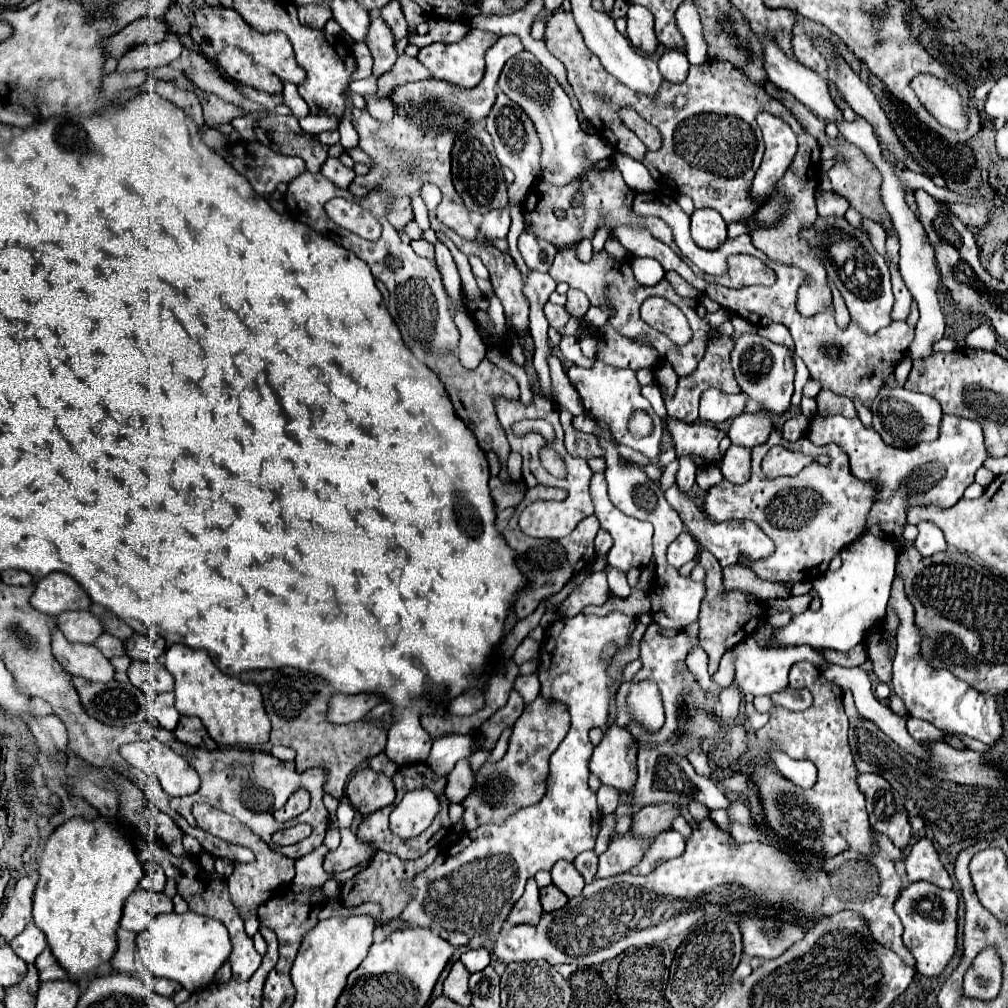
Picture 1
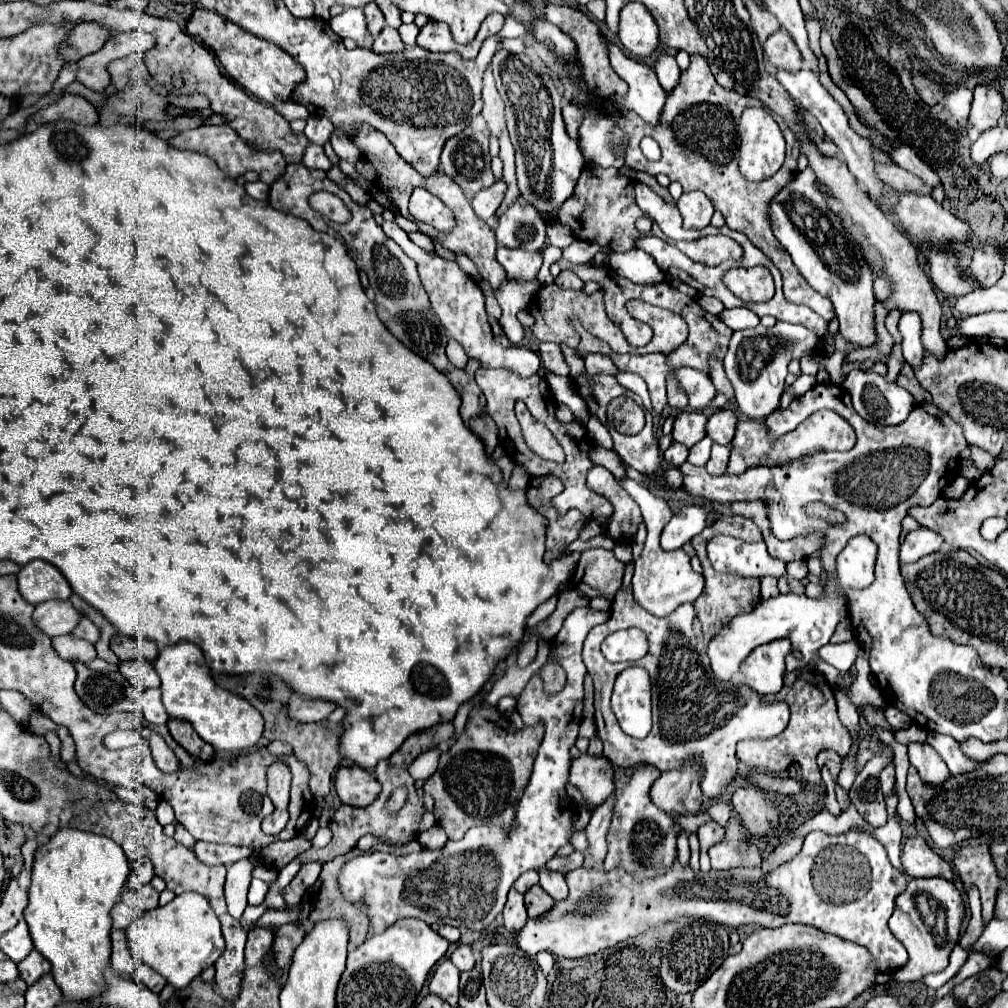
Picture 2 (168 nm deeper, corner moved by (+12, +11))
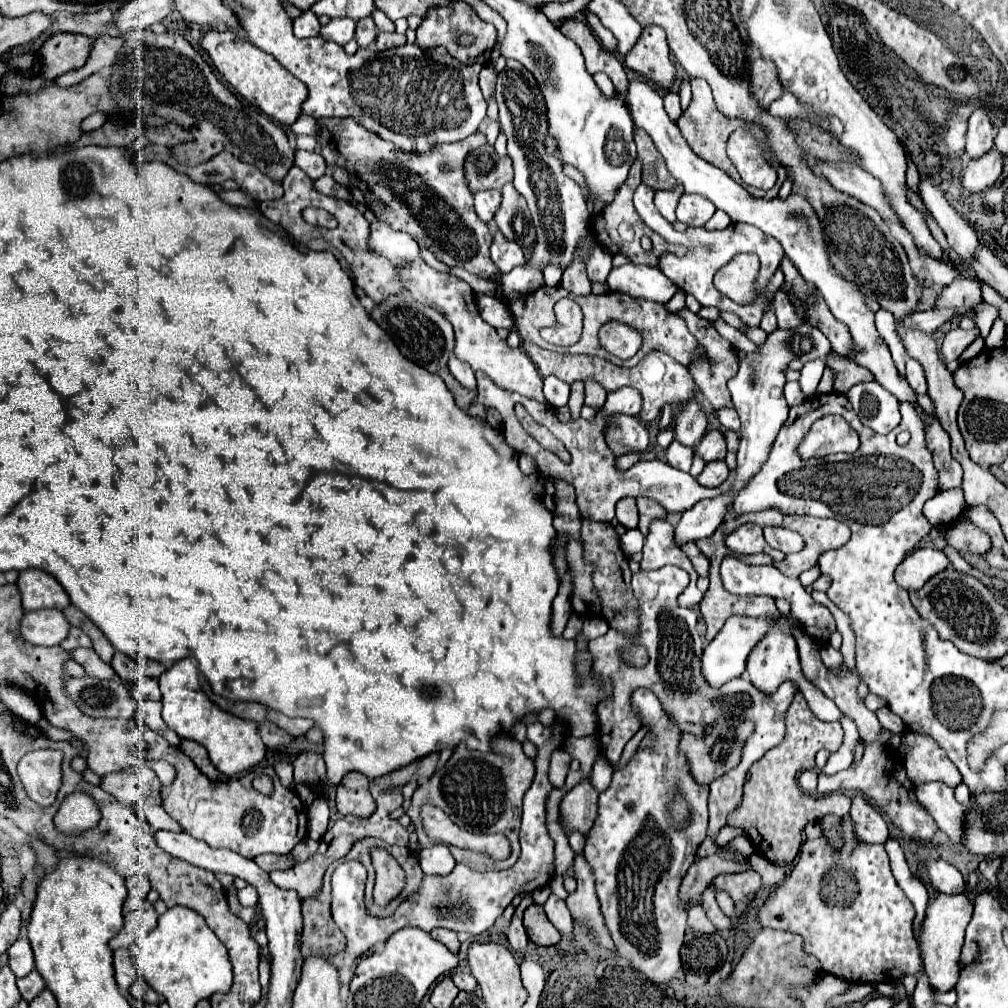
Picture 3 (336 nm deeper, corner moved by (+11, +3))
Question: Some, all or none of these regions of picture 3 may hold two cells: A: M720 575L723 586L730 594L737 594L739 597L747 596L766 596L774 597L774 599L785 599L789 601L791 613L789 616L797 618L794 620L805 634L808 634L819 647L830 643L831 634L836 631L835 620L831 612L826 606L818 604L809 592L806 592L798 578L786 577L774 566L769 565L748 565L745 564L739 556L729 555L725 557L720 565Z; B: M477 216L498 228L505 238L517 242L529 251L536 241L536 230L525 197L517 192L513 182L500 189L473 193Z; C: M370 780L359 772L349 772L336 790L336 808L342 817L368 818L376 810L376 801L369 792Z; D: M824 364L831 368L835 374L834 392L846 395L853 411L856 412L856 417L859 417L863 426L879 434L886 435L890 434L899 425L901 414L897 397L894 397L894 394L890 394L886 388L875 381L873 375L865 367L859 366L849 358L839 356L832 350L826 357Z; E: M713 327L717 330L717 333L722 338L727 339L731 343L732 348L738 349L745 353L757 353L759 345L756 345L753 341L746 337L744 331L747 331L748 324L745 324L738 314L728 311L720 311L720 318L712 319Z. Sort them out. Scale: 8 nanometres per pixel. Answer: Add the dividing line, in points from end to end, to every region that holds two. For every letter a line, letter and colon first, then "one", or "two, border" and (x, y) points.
A: one
B: two, border (500, 189), (500, 204), (494, 212), (493, 223)
C: one
D: two, border (873, 379), (855, 383), (846, 394)
E: two, border (720, 318), (732, 325), (743, 333)

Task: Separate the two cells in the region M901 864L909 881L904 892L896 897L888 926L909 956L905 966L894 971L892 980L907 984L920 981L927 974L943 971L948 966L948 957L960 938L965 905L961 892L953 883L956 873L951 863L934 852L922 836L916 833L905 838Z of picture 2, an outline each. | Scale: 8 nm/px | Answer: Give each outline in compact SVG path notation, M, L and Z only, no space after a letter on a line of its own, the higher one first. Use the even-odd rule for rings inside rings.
M913 834L903 841L901 864L907 879L940 877L953 881L956 873L951 863L934 852L922 836Z
M940 877L909 879L904 892L896 897L892 917L888 921L890 931L905 946L909 956L905 966L894 971L892 980L913 983L948 966L948 957L959 941L960 924L965 915L962 900L953 881Z

